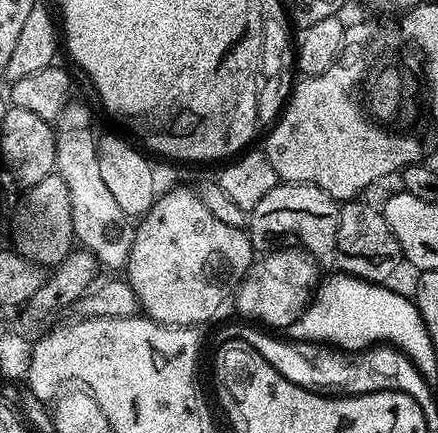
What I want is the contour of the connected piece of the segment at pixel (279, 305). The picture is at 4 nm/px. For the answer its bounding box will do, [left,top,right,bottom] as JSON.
[234,247,321,329]

